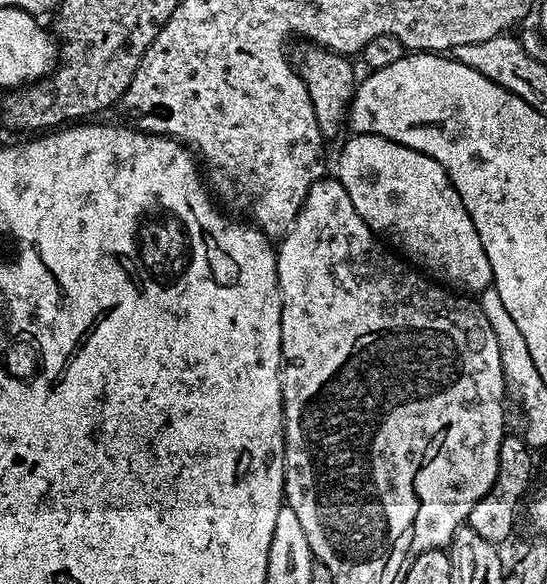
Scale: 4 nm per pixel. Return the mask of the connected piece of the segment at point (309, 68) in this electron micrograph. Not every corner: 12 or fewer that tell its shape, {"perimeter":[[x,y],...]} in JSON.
{"perimeter":[[312,41],[291,47],[326,140],[346,126],[359,75]]}

